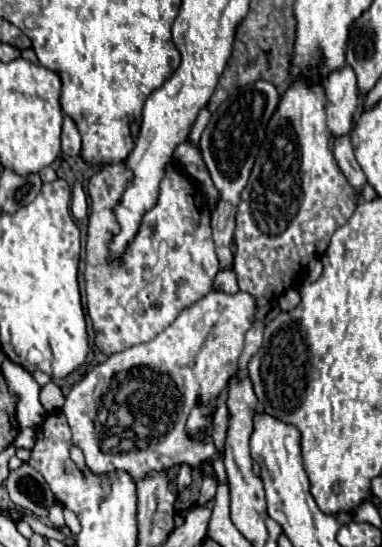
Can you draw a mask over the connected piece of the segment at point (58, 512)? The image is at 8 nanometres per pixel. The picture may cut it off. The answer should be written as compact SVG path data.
M54 504L54 506L50 508L50 516L48 516L48 520L50 520L50 524L52 524L54 528L58 528L58 530L62 530L62 528L66 526L64 516L62 516L62 506L60 506L60 504Z

